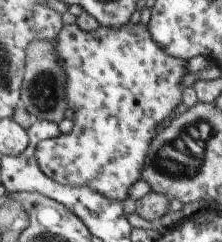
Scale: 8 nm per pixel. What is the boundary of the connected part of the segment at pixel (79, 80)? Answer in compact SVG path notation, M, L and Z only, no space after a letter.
M71 23L64 25L63 31L55 38L55 47L57 47L57 55L59 55L59 61L63 63L63 69L67 73L67 101L69 101L70 108L74 112L73 117L73 128L67 134L61 134L59 137L49 138L45 141L39 142L36 149L36 156L38 159L38 164L43 170L45 175L48 175L57 181L57 183L62 183L63 185L74 185L79 187L91 187L93 191L97 193L103 193L105 197L113 199L113 201L119 201L119 203L125 203L127 195L131 193L131 187L141 180L143 177L143 169L147 165L147 155L151 151L151 143L155 141L155 137L159 135L157 132L157 125L161 121L167 119L167 117L174 117L174 111L177 105L181 102L181 93L185 88L181 81L183 77L189 71L186 69L187 61L185 59L177 59L177 57L171 57L165 49L161 49L161 45L157 45L157 41L151 35L151 29L149 24L142 23L127 23L123 25L121 29L111 29L111 27L103 27L100 25L97 29L93 31L83 31L79 29L76 23Z

